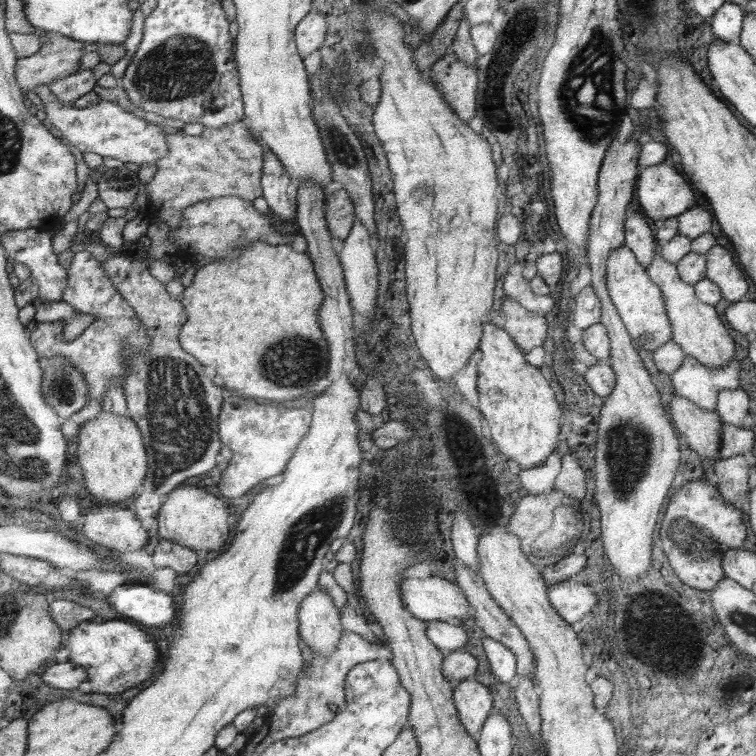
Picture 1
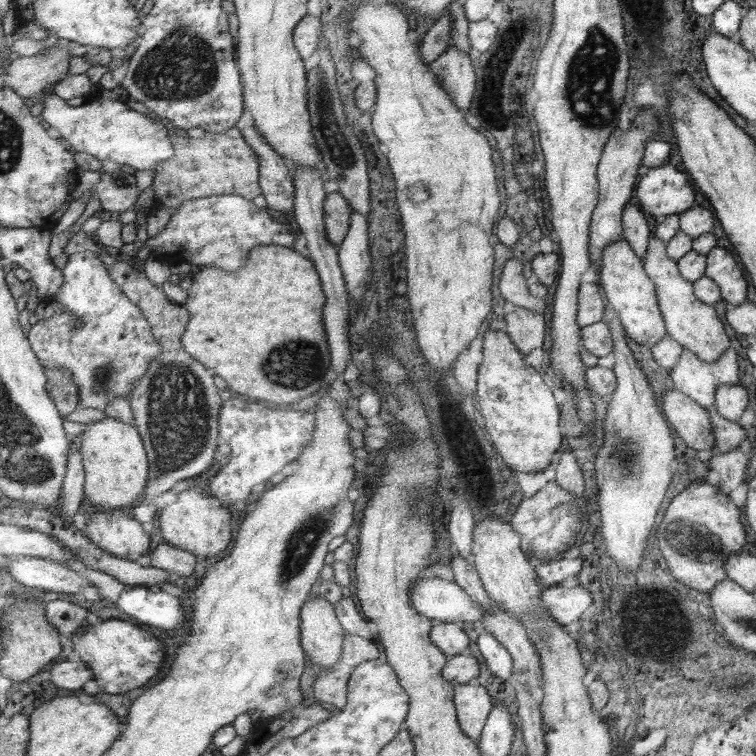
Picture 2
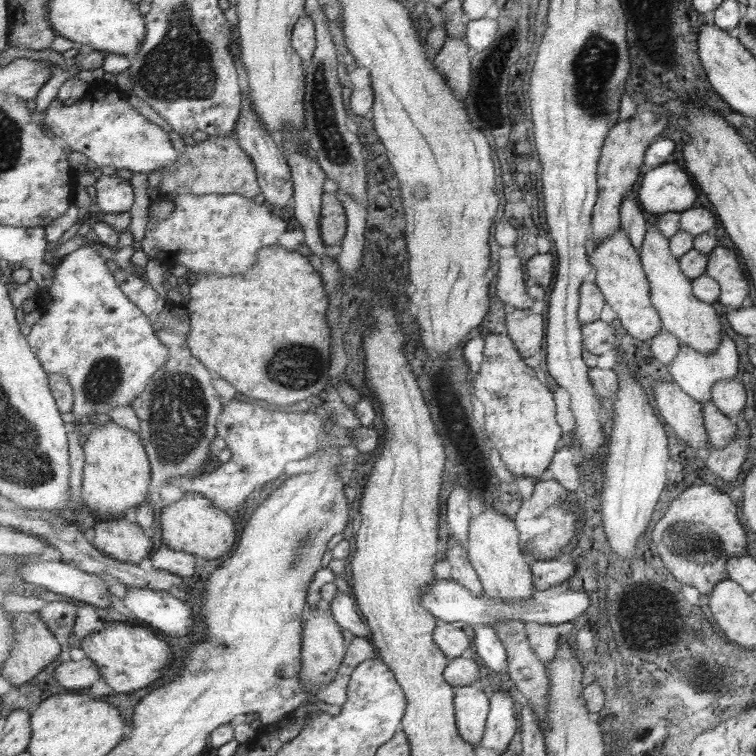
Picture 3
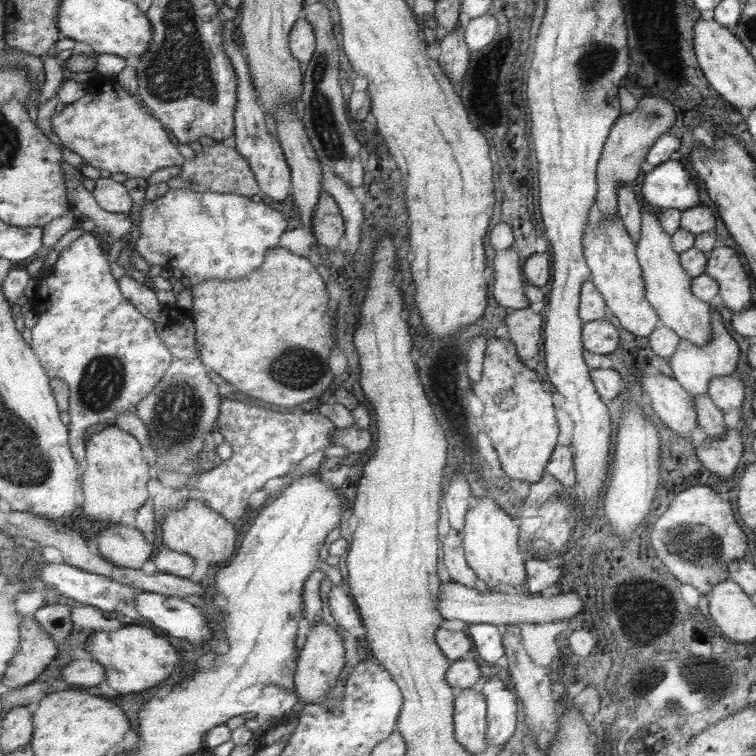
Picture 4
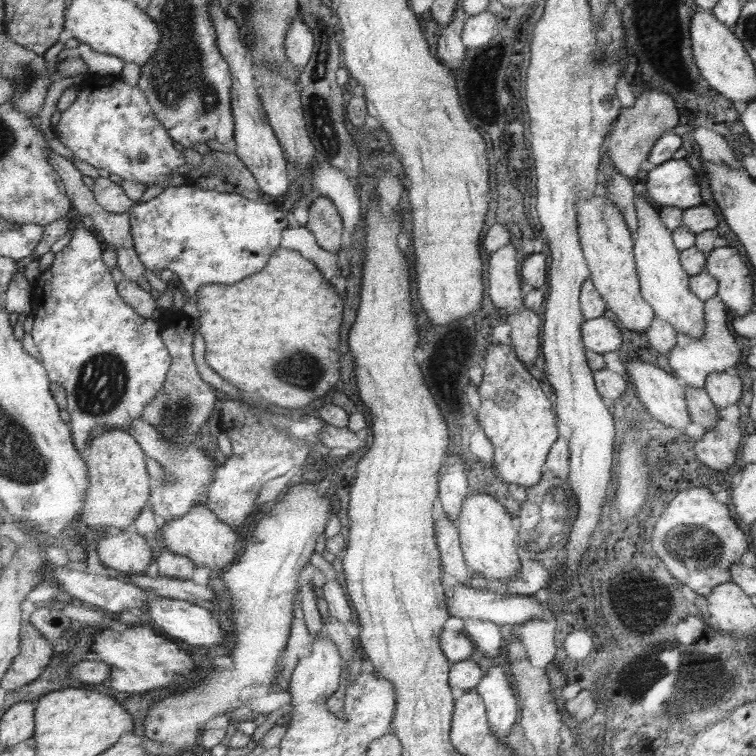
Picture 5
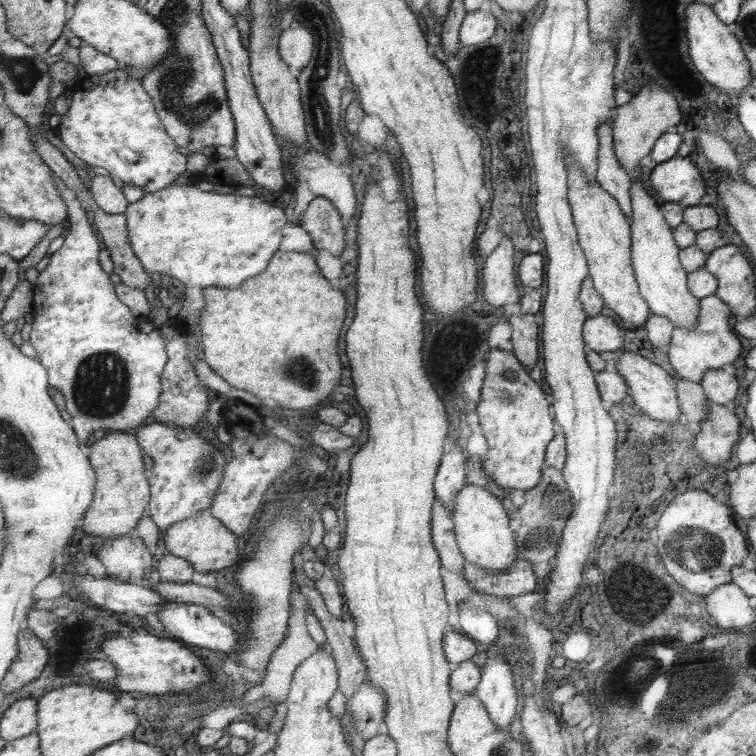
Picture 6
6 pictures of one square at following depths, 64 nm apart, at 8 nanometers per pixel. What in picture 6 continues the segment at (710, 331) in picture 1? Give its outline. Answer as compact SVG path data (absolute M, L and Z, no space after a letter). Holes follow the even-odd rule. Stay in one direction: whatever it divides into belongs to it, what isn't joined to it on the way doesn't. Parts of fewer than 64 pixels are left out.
M641 170L629 172L631 176L631 186L629 186L629 196L631 196L631 260L633 260L633 272L635 280L639 284L639 294L643 300L649 304L649 314L651 316L663 316L669 318L675 328L683 328L691 332L697 326L699 318L699 298L695 298L689 292L687 286L687 270L679 262L679 246L673 238L673 228L665 224L665 216L661 216L663 210L659 210L657 202L647 194L643 184L639 182Z

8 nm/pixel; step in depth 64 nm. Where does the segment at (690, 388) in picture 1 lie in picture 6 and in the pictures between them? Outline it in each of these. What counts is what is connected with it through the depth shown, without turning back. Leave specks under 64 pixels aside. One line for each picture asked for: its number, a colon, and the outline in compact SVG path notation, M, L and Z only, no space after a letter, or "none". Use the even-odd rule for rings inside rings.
2: M683 350L669 376L673 380L673 388L703 406L703 410L715 408L715 392L719 386L741 384L737 356L733 350L723 354L717 362L703 362L699 356Z
3: M723 334L723 344L721 344L715 352L711 352L711 354L707 354L707 356L697 354L693 348L689 348L689 346L683 344L683 346L679 348L677 356L673 358L673 362L667 366L667 372L669 372L669 376L673 378L673 382L679 384L679 388L681 388L683 392L687 392L687 396L691 396L691 398L693 398L695 402L699 402L699 404L707 404L707 402L713 400L711 390L713 390L713 386L715 386L719 380L735 380L737 366L739 366L739 364L737 364L735 344L731 342L731 338L727 338L727 334Z
4: M719 308L713 314L711 326L713 326L713 332L715 332L715 340L711 340L711 344L695 346L695 344L691 344L687 340L681 340L677 344L677 350L673 352L673 356L667 360L667 364L669 364L669 368L673 372L673 378L691 394L691 398L693 396L705 396L709 392L709 382L715 376L727 376L727 374L731 374L733 368L735 368L735 364L737 364L739 348L737 348L735 340L723 328L723 322L721 322L721 316L719 316Z
5: M717 296L715 298L709 298L705 302L705 326L707 326L707 332L703 334L703 338L691 338L691 336L685 336L685 334L679 334L677 332L675 348L671 348L671 352L667 354L669 368L675 372L675 378L683 386L703 388L707 376L721 374L723 370L731 368L739 360L739 348L735 344L733 334L727 328L725 306L719 302Z
6: M715 294L701 298L699 308L701 308L699 318L697 318L699 328L693 328L691 332L687 332L683 328L675 328L671 334L669 348L665 350L669 356L671 370L675 370L677 378L687 380L687 382L695 382L695 384L699 384L699 380L711 370L731 368L733 360L741 352L739 338L733 334L733 330L729 326L729 310L731 308L723 300L719 300Z

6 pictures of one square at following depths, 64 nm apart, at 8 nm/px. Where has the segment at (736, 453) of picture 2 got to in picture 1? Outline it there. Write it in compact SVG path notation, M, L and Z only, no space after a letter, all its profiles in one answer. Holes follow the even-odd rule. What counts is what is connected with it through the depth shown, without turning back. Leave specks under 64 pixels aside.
M743 454L739 456L731 456L725 460L715 458L713 462L713 470L717 474L717 490L721 492L721 496L733 504L735 496L741 496L747 492L747 460L743 458Z

